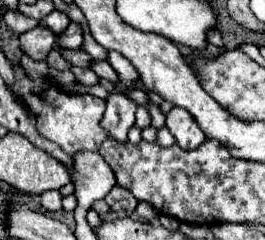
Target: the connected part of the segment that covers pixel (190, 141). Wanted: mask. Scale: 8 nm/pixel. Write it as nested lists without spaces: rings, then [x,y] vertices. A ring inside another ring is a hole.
[[[173,107],[167,113],[165,125],[171,131],[171,135],[177,139],[179,147],[185,149],[185,151],[193,151],[205,141],[205,135],[199,129],[199,125],[195,123],[195,119],[191,117],[191,113],[181,109],[181,107]]]

